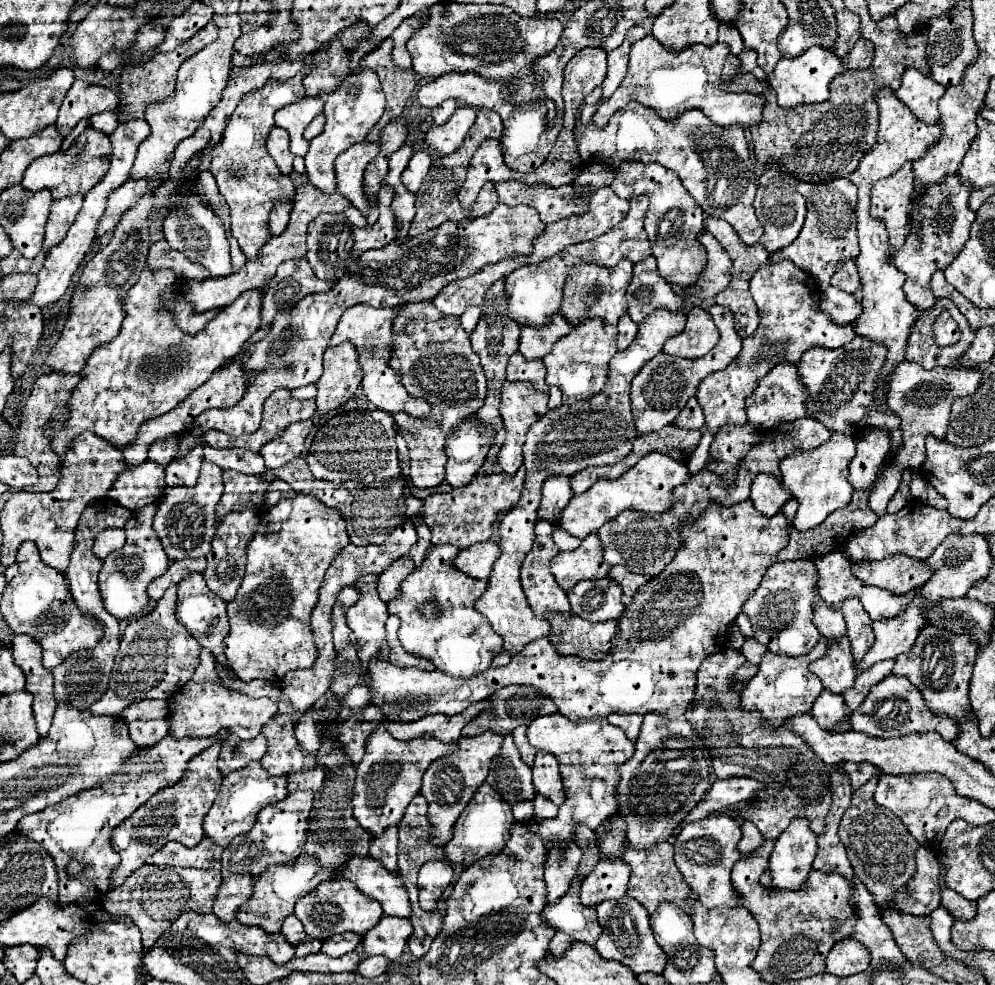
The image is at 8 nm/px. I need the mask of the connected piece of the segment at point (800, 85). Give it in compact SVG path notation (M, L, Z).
M819 46L809 48L797 58L781 60L775 66L775 72L769 76L769 84L777 94L777 104L783 108L795 108L799 104L811 104L811 102L825 102L829 98L829 84L835 76L843 74L847 68L843 66L841 58L837 58L831 50L823 50Z

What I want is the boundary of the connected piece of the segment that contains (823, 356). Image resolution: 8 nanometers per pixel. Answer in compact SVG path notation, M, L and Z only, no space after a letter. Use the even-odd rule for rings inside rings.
M859 334L847 346L835 350L823 346L813 346L805 350L797 368L801 380L809 388L809 404L807 404L809 416L825 424L829 430L837 430L843 434L853 434L857 428L865 426L897 430L899 418L891 410L887 412L875 410L877 378L885 366L885 354L887 348L883 344L871 342Z

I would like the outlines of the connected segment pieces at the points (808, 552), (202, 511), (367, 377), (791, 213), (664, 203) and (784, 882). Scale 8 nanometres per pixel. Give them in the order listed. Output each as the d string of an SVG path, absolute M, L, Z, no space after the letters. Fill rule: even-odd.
M873 484L869 490L855 490L851 502L849 502L845 508L835 510L835 514L831 514L831 518L827 518L827 522L821 522L819 526L815 526L815 528L811 528L811 530L807 530L807 532L795 530L793 518L795 518L795 512L797 512L797 508L799 508L799 502L797 502L795 498L787 500L787 502L783 504L781 512L785 514L785 518L787 518L787 522L789 522L789 544L777 554L777 560L779 560L779 562L783 562L783 560L799 560L799 558L815 560L815 558L819 558L819 556L823 556L823 554L841 550L843 542L847 542L847 538L849 538L855 530L859 530L859 528L863 528L863 526L871 526L871 524L875 522L875 512L869 510L869 506L867 506L867 500L869 500L869 494L873 492L873 488L875 488L875 484Z
M203 464L199 482L193 488L187 486L173 486L163 490L163 498L157 504L157 514L153 520L153 530L159 534L165 554L169 560L183 560L183 558L199 558L207 556L211 550L211 538L215 534L215 506L223 494L221 482L221 468L215 464Z
M367 304L351 306L343 318L339 320L339 326L331 338L331 346L337 346L347 338L353 342L359 354L359 364L363 368L363 394L367 396L369 402L373 402L379 410L387 410L391 414L395 412L405 412L413 418L425 418L431 412L431 404L427 400L413 398L405 386L401 384L401 376L389 366L389 358L393 354L393 342L395 342L395 332L393 332L393 320L401 314L403 306L393 306L393 308L373 308Z
M769 166L763 176L759 178L759 186L757 186L757 196L753 202L753 208L757 212L759 222L765 228L765 234L761 236L761 244L763 248L773 254L777 250L781 250L783 246L789 246L797 234L801 232L803 220L805 220L805 198L797 192L797 180L785 172L781 172L777 166Z
M623 162L623 166L617 168L615 182L611 182L611 190L617 196L647 194L649 210L645 216L645 232L649 236L659 274L669 284L677 284L681 288L695 284L707 264L707 254L699 244L699 234L703 232L703 210L699 210L699 204L687 194L679 176L655 162Z
M807 818L791 820L771 852L769 870L773 888L799 890L799 886L809 878L815 854L817 834L811 830L811 822Z

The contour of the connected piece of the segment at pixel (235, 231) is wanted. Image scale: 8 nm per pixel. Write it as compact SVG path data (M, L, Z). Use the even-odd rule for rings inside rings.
M305 64L303 70L285 80L285 82L267 82L263 88L245 94L245 98L239 102L235 112L229 118L229 124L223 132L221 142L215 148L213 162L211 162L211 174L217 180L219 192L225 196L225 202L229 204L231 210L231 234L239 242L243 254L247 260L257 260L259 250L265 242L273 238L269 230L269 214L273 208L275 198L295 198L295 186L291 176L283 174L273 158L269 156L265 148L265 140L269 130L273 128L273 114L289 104L299 102L305 96L301 80L311 72L313 64Z

